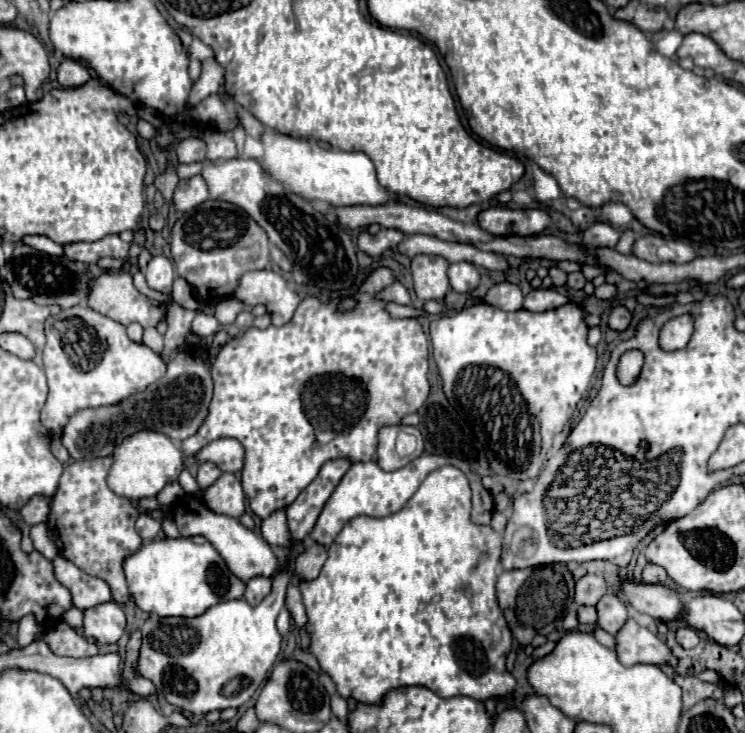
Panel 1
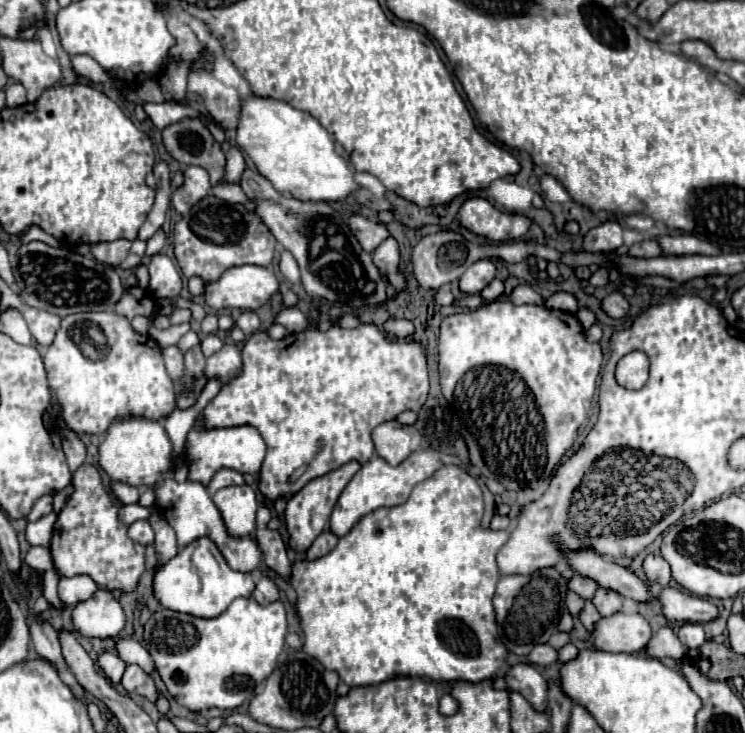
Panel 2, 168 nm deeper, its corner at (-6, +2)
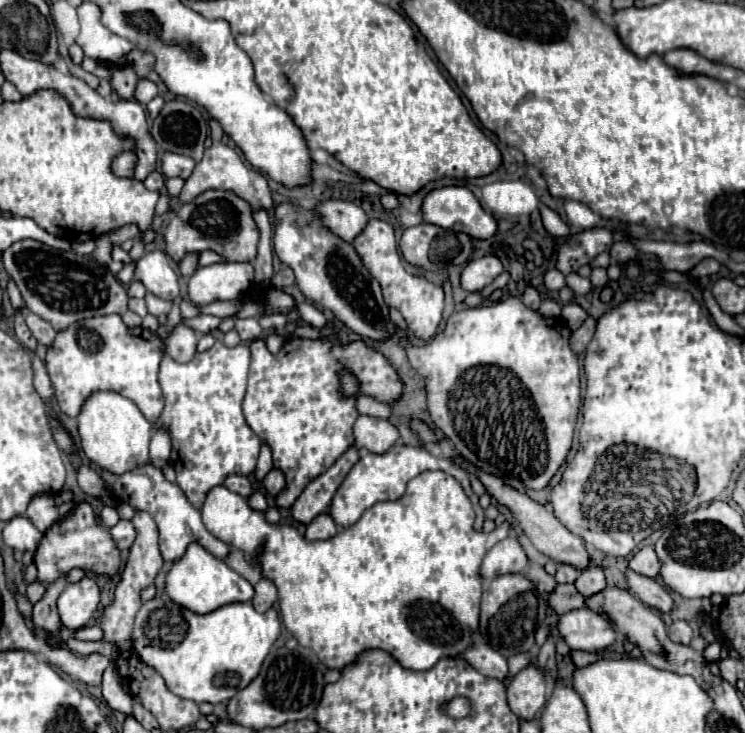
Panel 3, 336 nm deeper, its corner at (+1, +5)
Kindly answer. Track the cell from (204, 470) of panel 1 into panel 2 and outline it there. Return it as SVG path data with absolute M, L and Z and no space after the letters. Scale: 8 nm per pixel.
M220 469L220 471L214 475L214 479L210 481L210 485L208 485L208 493L210 493L210 495L214 495L214 493L216 493L218 489L222 489L222 487L242 485L242 483L244 483L242 473L232 471L232 469Z

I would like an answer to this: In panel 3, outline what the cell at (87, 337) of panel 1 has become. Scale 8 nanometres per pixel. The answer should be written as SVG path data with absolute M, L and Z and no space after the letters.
M109 314L109 316L95 316L91 320L81 320L71 324L65 330L59 330L53 344L47 350L47 372L51 376L51 382L55 386L55 398L63 414L77 418L83 404L87 398L99 390L107 392L117 392L131 402L137 404L137 408L145 414L145 418L153 424L161 412L163 412L163 392L157 382L157 372L159 372L159 362L163 356L163 342L155 332L149 332L147 328L129 328L123 324L119 314Z

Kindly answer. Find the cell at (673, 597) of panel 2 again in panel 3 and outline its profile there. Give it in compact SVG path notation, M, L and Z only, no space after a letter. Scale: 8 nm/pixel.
M627 570L627 582L629 582L629 592L637 594L637 598L641 602L645 602L647 606L651 606L663 614L671 614L673 598L659 582L655 582L653 578L641 576L633 570Z

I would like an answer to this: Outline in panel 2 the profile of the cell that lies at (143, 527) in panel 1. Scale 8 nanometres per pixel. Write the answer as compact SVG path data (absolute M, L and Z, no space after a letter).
M134 521L128 527L128 537L140 545L150 545L154 541L154 531L148 521Z

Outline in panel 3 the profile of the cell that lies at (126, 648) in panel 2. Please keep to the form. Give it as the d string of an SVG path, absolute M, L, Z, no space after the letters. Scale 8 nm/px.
M97 624L95 626L85 626L77 632L77 636L79 636L79 640L97 640L97 642L101 642L103 640L103 630Z

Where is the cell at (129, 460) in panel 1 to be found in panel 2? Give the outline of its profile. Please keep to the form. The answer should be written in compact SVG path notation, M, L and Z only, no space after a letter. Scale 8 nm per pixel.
M122 415L112 421L98 445L98 465L112 481L122 481L132 487L152 487L172 469L172 443L160 421Z

